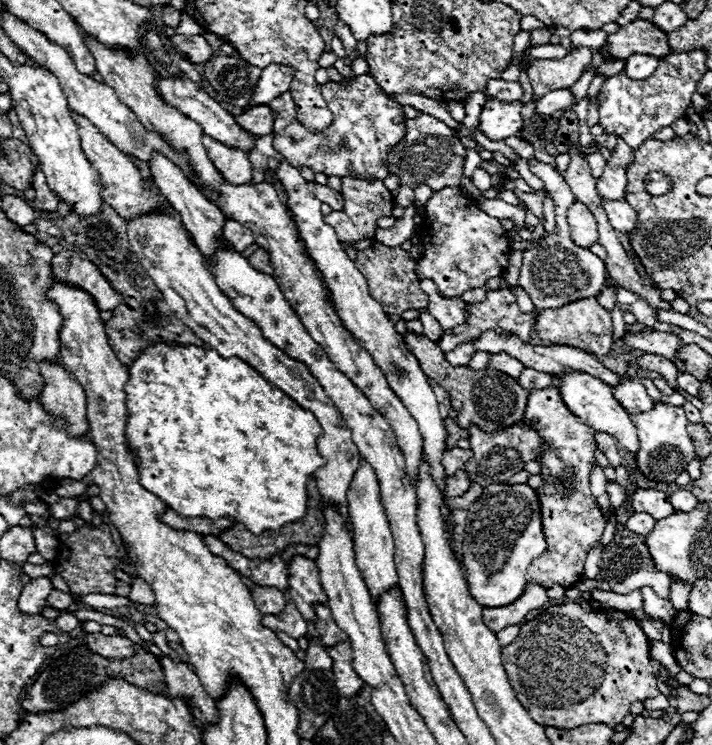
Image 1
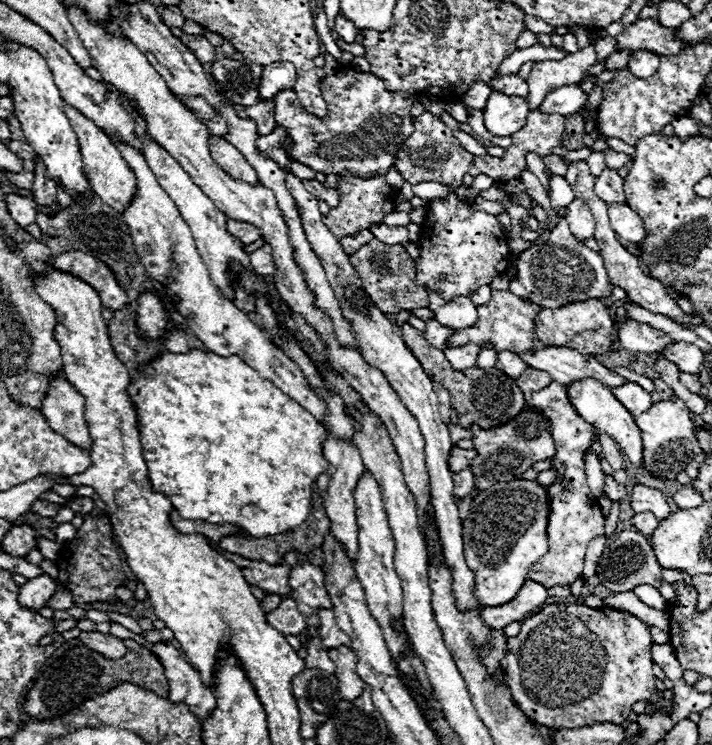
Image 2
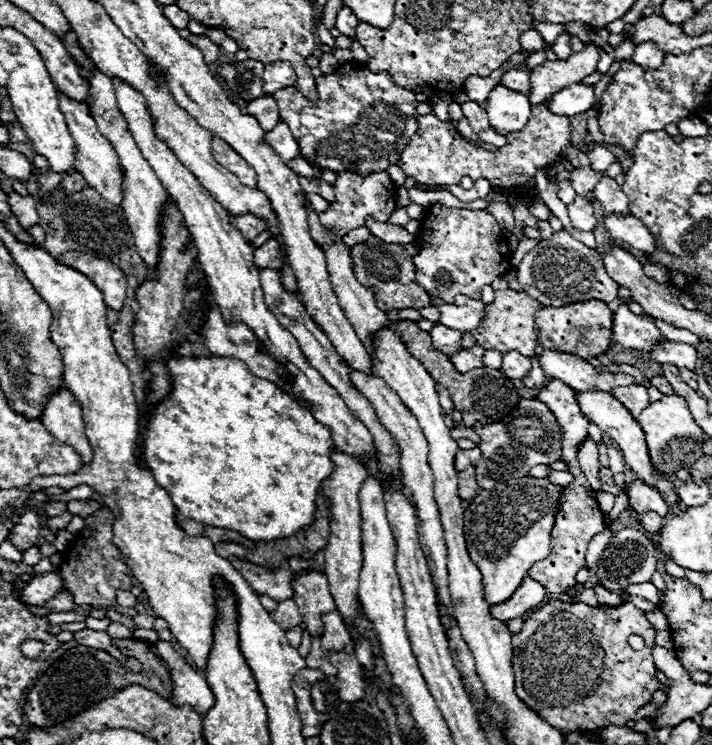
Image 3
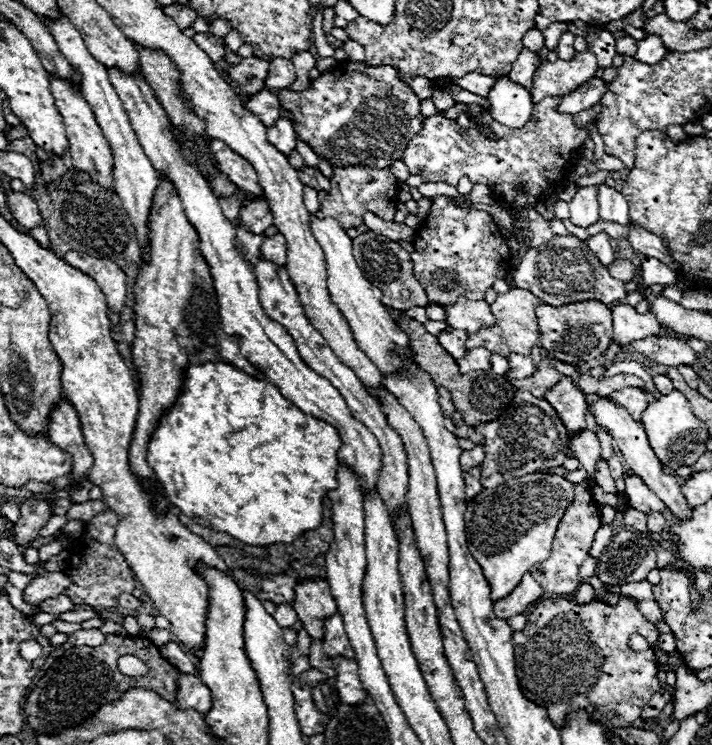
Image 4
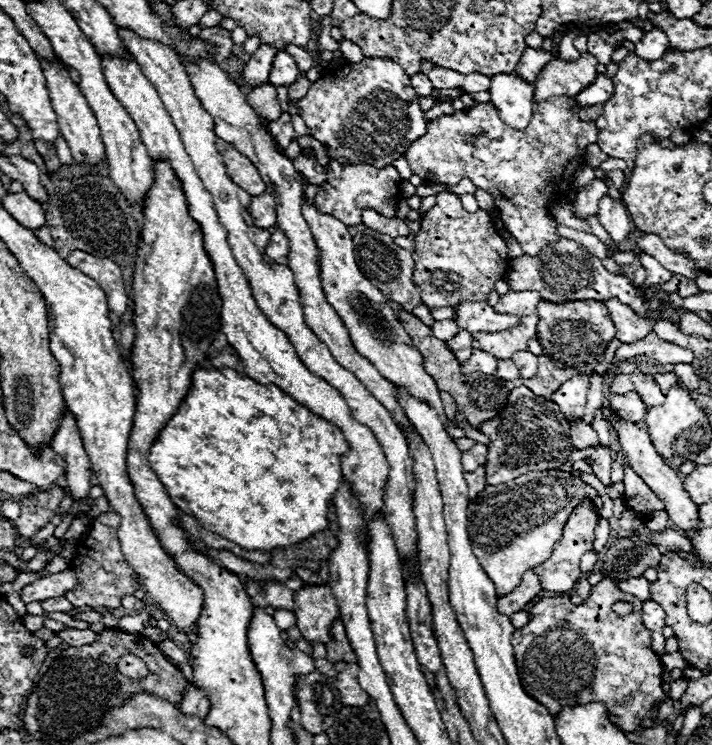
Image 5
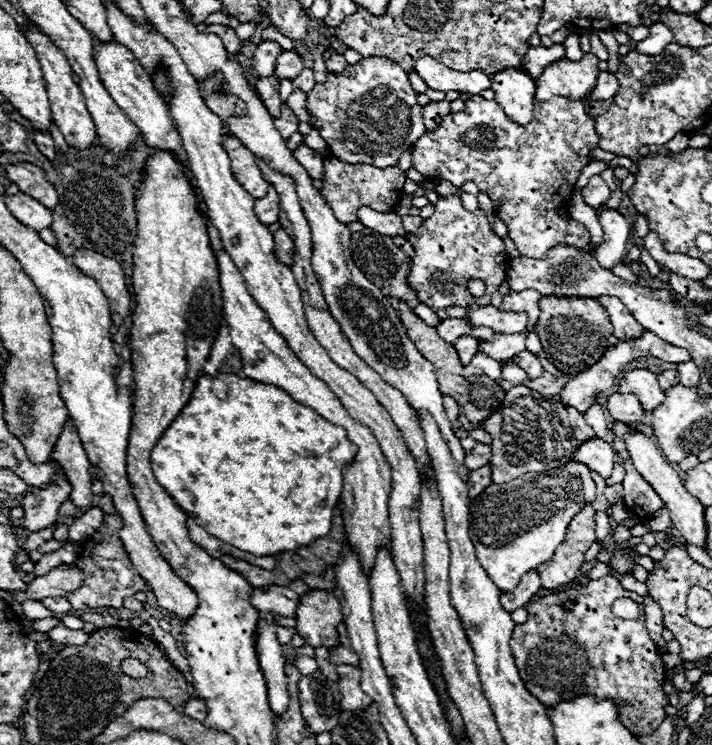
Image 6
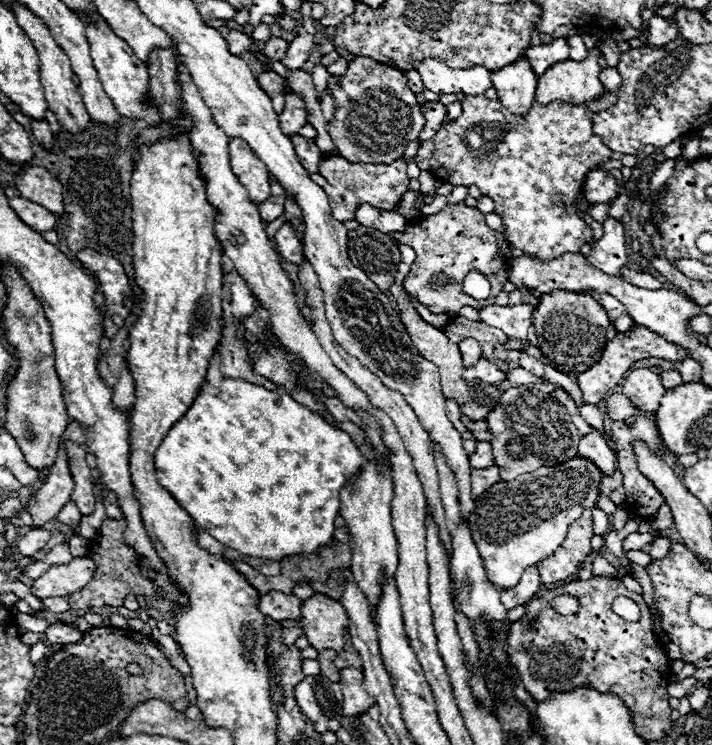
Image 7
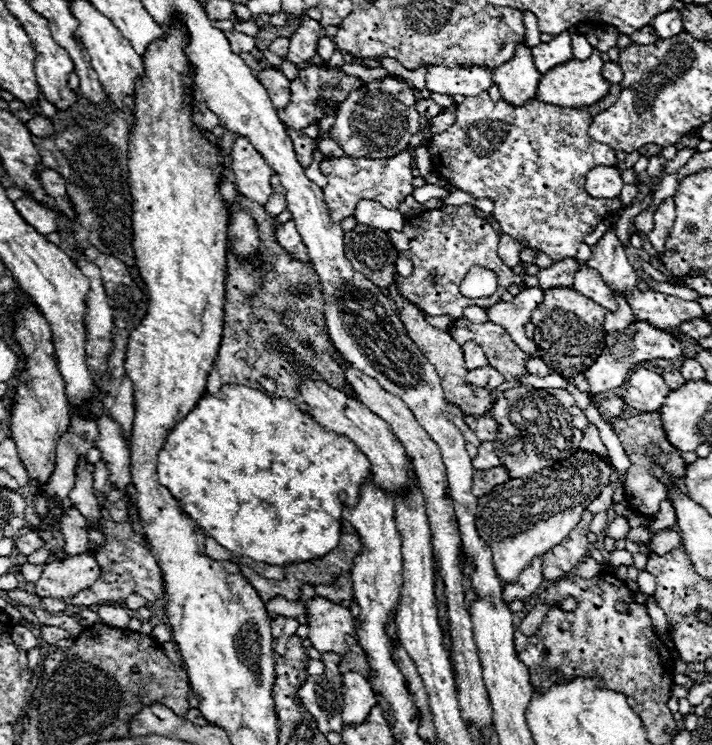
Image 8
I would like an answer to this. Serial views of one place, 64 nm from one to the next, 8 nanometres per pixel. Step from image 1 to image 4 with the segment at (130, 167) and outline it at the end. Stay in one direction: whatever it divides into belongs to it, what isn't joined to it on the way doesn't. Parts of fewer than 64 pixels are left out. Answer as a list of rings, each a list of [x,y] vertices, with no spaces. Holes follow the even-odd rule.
[[[48,76],[52,80],[52,96],[56,96],[56,108],[64,120],[64,130],[68,136],[68,144],[70,144],[70,156],[72,156],[72,164],[78,170],[90,172],[92,178],[96,182],[100,182],[104,188],[112,188],[112,150],[106,142],[106,138],[102,136],[100,126],[96,124],[94,112],[90,110],[88,102],[84,100],[84,96],[66,80],[60,80],[56,76]]]

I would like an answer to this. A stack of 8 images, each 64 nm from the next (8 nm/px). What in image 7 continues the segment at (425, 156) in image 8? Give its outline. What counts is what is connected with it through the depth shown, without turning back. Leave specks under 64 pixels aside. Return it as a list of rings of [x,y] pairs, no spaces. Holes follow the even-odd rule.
[[[421,171],[418,181],[420,183],[420,191],[431,198],[435,198],[435,179],[433,179],[433,175],[427,171]]]

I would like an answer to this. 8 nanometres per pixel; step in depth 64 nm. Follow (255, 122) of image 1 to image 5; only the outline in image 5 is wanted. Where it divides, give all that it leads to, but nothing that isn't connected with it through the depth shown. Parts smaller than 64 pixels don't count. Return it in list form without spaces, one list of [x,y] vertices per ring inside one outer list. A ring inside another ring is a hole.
[[[264,82],[264,84],[256,86],[256,88],[252,88],[252,90],[246,94],[246,98],[248,98],[248,104],[250,104],[260,116],[264,116],[266,120],[272,122],[272,120],[280,118],[282,110],[280,110],[280,104],[278,104],[278,94],[276,94],[276,86],[274,86],[274,84]]]

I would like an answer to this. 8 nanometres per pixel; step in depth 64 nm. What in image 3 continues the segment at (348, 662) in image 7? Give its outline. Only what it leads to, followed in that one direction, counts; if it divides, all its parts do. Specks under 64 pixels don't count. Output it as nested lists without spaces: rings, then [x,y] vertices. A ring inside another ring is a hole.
[[[338,610],[328,612],[322,616],[324,622],[324,634],[322,634],[322,648],[332,652],[354,652],[352,638],[346,632],[346,626],[342,622],[342,616]]]

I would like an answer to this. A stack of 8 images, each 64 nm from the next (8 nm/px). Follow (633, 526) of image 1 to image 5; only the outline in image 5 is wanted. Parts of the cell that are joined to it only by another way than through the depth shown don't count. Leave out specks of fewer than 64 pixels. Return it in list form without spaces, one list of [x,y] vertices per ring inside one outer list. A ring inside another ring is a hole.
[[[652,512],[646,520],[646,526],[652,530],[652,532],[662,532],[666,530],[670,524],[670,518],[668,518],[668,512]]]

